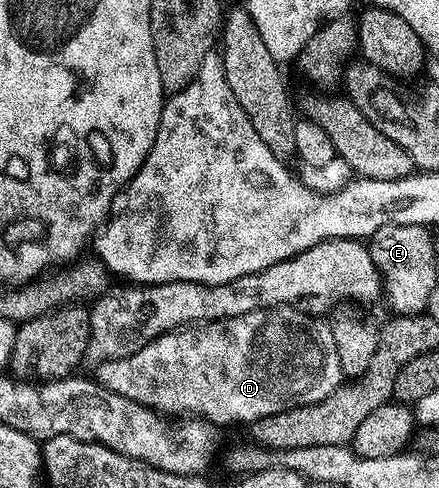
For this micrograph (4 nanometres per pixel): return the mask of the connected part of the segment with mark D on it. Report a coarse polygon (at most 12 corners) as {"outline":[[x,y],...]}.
{"outline":[[290,305],[174,329],[114,392],[218,425],[342,383],[331,328]]}

